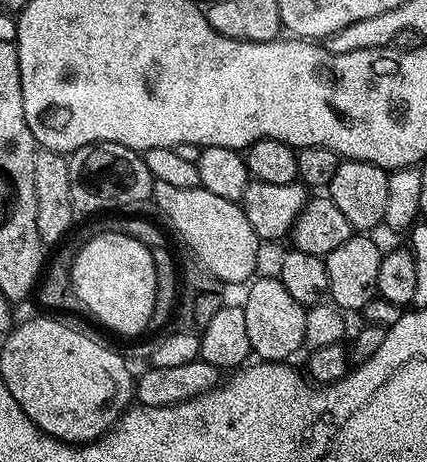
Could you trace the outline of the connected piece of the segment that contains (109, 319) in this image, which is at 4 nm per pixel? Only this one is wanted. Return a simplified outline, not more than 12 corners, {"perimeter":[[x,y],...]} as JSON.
{"perimeter":[[99,232],[71,264],[75,296],[123,336],[151,328],[150,247]]}

